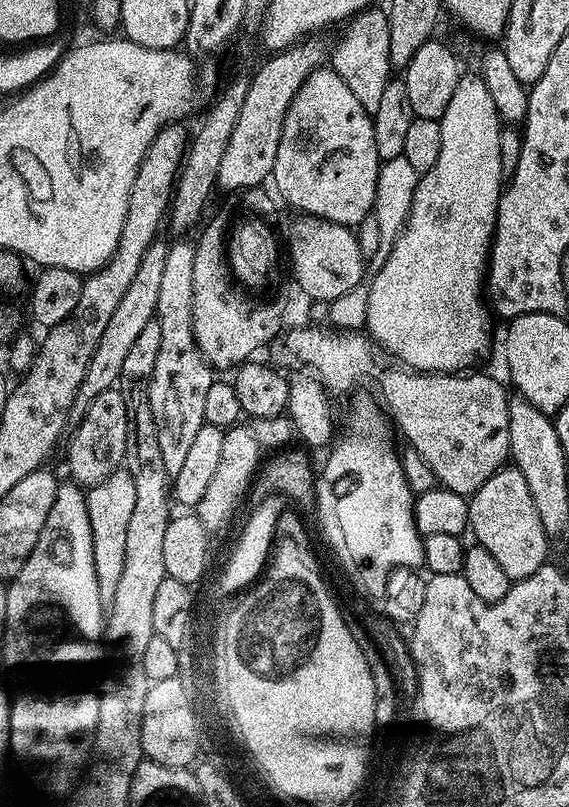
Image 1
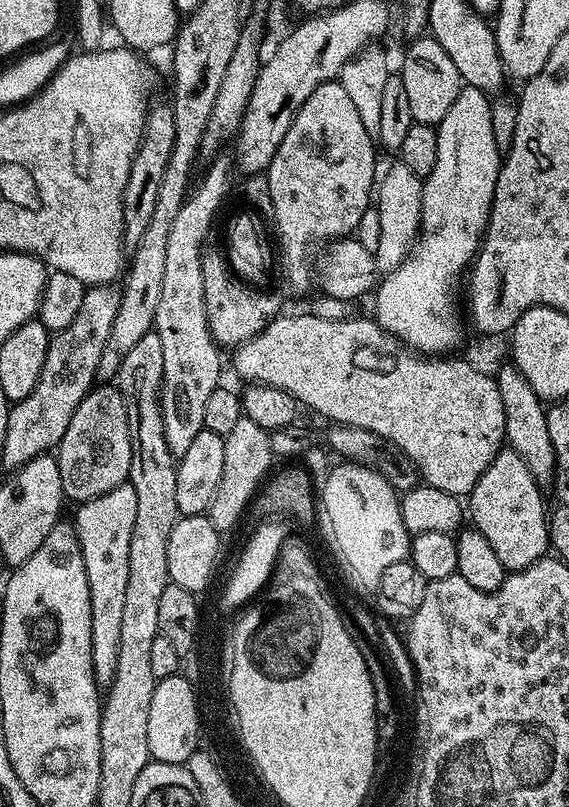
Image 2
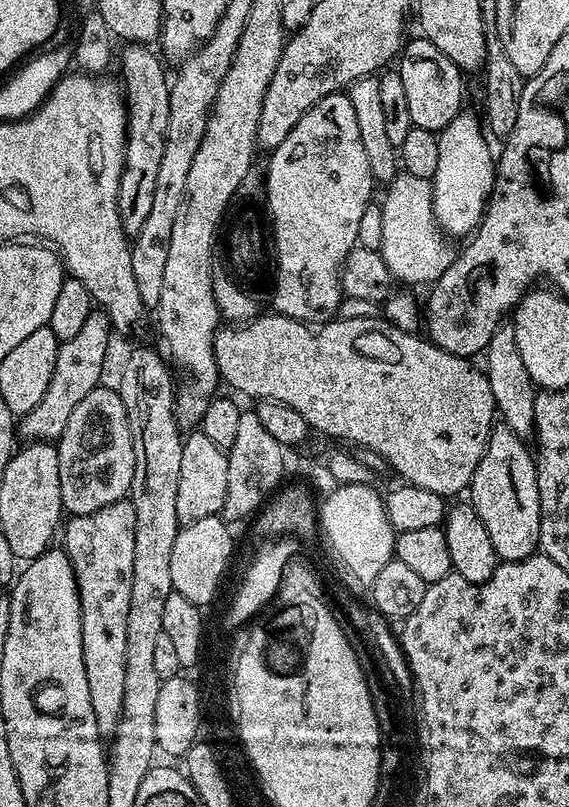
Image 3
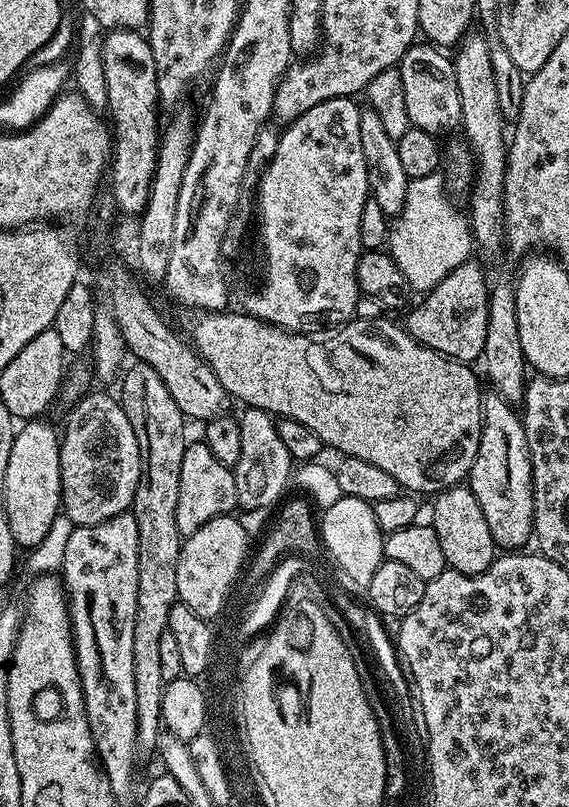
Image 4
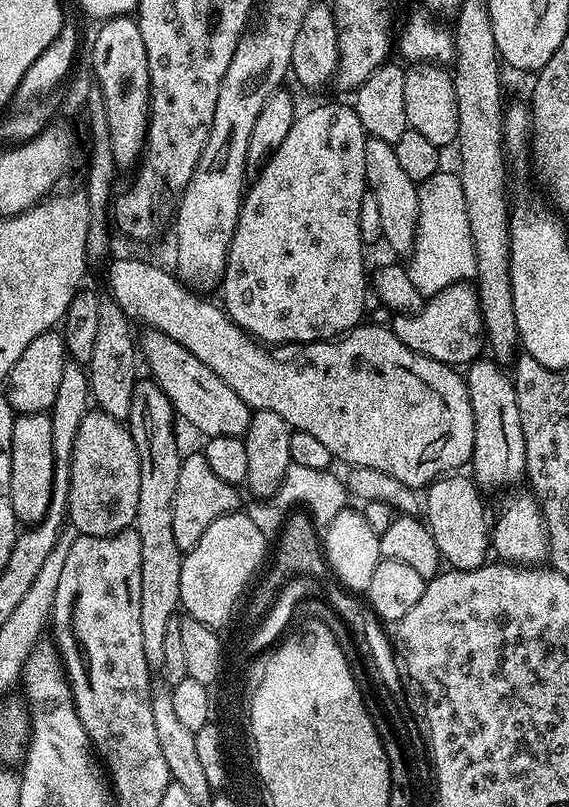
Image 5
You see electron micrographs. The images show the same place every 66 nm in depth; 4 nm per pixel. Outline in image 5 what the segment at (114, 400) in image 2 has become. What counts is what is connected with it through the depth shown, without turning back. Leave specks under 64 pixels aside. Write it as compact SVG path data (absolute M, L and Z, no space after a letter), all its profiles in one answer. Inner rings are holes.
M90 410L83 416L75 434L74 450L71 454L70 490L67 492L67 521L77 535L106 537L131 527L137 516L141 462L137 446L127 427L114 417L100 411Z

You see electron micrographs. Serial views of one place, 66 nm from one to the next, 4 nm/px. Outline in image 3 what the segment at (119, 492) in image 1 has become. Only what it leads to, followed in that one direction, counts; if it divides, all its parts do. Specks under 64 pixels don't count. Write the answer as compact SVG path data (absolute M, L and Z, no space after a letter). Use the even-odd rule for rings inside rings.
M125 498L93 513L72 516L68 521L62 528L62 550L70 558L78 582L86 683L90 686L90 702L94 705L98 730L101 737L108 738L116 731L122 714L122 698L126 694L126 618L130 615L130 586L134 574L134 506L131 499Z

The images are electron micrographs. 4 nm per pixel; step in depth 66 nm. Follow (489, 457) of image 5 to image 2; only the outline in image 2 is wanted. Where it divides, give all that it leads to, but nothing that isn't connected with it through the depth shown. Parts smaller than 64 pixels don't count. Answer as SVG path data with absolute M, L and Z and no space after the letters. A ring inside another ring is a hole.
M505 447L486 466L486 474L478 478L474 490L466 497L466 512L471 527L477 528L490 542L498 562L508 572L517 572L544 559L550 548L546 504L540 497L541 485L530 474L526 462L514 451Z

